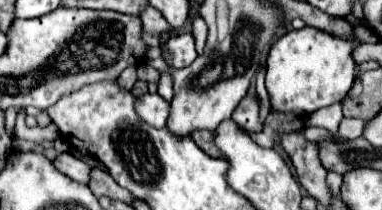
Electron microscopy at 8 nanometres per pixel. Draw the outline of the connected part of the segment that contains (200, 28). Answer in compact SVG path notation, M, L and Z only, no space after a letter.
M199 18L191 24L193 24L193 36L195 36L195 42L197 42L197 50L201 52L201 48L205 46L205 38L207 38L207 26Z

